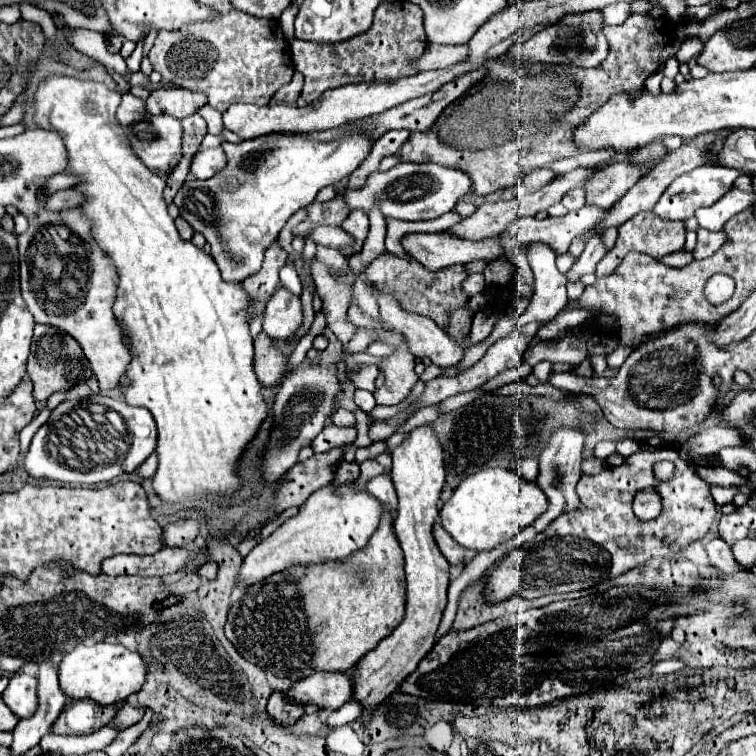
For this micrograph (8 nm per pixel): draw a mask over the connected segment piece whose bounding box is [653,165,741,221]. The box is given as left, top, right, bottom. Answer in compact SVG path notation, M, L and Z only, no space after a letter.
M701 165L699 169L693 169L681 177L677 177L667 191L661 195L659 203L653 207L653 213L659 215L661 219L687 219L693 217L693 213L699 207L707 207L713 205L715 201L719 201L735 183L735 179L741 175L739 169L729 169L729 167L719 167L719 165Z

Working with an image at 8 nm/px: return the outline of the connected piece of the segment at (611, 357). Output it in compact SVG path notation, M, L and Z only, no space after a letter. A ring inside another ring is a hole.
M619 345L617 349L613 349L613 351L607 355L607 365L609 365L611 369L613 369L613 367L617 369L617 367L623 365L623 361L631 355L631 351L633 351L633 349L629 349L629 347L621 347L621 345Z

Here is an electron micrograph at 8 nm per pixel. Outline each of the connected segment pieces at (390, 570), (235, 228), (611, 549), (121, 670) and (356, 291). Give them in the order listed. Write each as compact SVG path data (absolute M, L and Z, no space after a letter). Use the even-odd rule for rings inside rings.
M383 505L383 519L379 529L373 533L365 549L355 551L345 565L333 569L325 565L295 565L281 571L257 585L251 585L245 595L229 609L225 623L225 637L233 647L251 663L263 667L281 679L305 679L313 671L345 673L357 661L371 651L381 639L393 633L405 615L405 573L403 573L403 551L391 529L391 517Z
M357 131L343 133L331 143L313 141L305 133L295 133L295 135L273 133L251 141L243 141L239 145L223 141L223 149L227 153L227 167L207 181L197 181L189 177L175 195L173 203L179 207L179 215L195 231L199 231L211 245L211 255L219 265L223 279L231 283L241 283L243 279L247 279L249 275L261 269L265 249L277 239L287 219L299 209L313 203L319 189L323 189L325 185L339 185L343 179L347 179L369 155L371 145L373 141Z
M663 447L659 451L637 451L619 467L607 465L599 475L583 475L577 483L577 495L585 509L563 513L545 529L545 533L547 537L551 537L551 533L553 537L567 537L567 533L571 533L571 537L583 537L583 541L591 541L591 545L605 549L611 557L611 579L643 565L651 557L665 557L703 539L717 513L717 505L709 487L705 487L705 481L681 459L679 449L671 447ZM661 459L677 465L673 477L667 481L659 481L653 475L653 465ZM643 487L655 487L663 501L663 511L651 521L637 519L631 509L635 493Z
M79 643L59 663L59 685L71 699L93 699L99 705L115 705L137 693L145 683L145 663L137 651L129 651L121 643Z
M357 279L355 281L355 287L353 287L353 297L351 297L367 315L371 317L377 317L379 315L379 305L373 297L373 289L363 281L363 279Z

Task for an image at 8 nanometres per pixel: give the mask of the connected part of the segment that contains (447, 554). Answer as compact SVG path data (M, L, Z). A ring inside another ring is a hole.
M437 517L435 523L433 523L433 539L435 539L437 547L441 549L443 557L445 557L451 565L459 565L461 561L465 561L467 551L465 551L455 539L451 539L451 535L441 527L439 517Z

